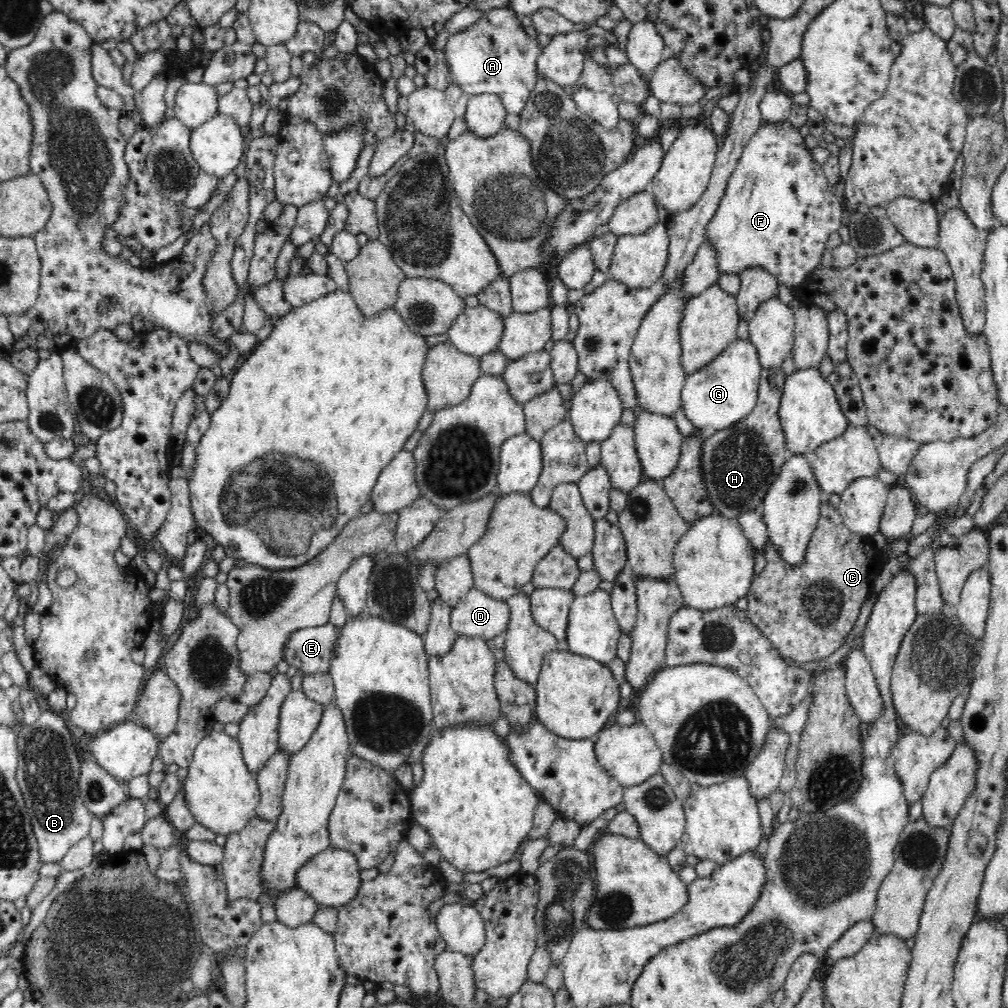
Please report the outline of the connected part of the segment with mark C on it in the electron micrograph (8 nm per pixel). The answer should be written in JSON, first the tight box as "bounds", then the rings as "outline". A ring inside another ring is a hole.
{"bounds":[748,497,884,667],"outline":[[[825,497],[820,504],[820,520],[815,526],[807,546],[804,562],[798,566],[786,564],[770,539],[764,546],[766,565],[764,570],[754,576],[748,591],[748,618],[773,642],[781,655],[804,667],[817,660],[830,656],[842,646],[856,624],[862,603],[873,590],[874,580],[880,574],[884,562],[882,551],[876,549],[871,536],[852,532],[845,524],[840,511],[828,503]]]}

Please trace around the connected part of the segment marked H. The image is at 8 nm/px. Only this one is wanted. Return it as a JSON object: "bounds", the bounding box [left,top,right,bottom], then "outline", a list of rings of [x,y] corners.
{"bounds":[701,367,789,519],"outline":[[[781,367],[761,370],[756,406],[737,423],[707,433],[701,446],[701,475],[713,510],[737,519],[740,514],[757,510],[789,453],[778,410],[786,375]]]}

